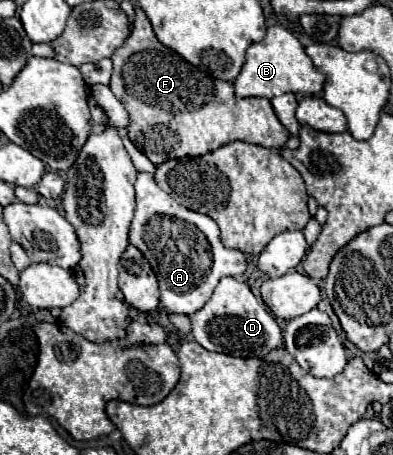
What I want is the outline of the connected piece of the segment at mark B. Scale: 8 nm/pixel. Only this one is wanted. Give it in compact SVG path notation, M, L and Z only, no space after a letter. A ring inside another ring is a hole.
M273 25L267 29L263 41L253 43L247 49L247 61L235 79L235 95L237 97L265 97L273 99L283 93L303 93L303 95L317 95L323 89L325 75L317 71L307 57L303 45L281 25Z

